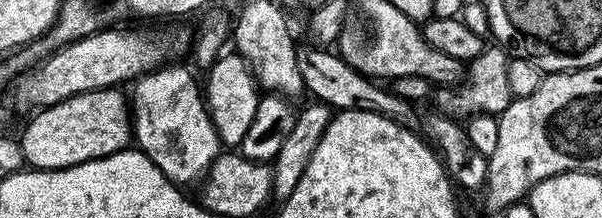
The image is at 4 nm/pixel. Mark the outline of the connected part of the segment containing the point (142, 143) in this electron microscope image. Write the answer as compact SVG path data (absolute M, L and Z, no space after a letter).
M163 65L161 68L143 74L133 83L134 95L128 98L128 105L132 111L132 138L137 149L148 155L152 164L168 176L168 180L175 184L194 182L205 178L206 169L218 159L223 149L222 141L218 139L216 128L210 119L210 111L206 108L203 91L194 83L194 78L182 66Z

